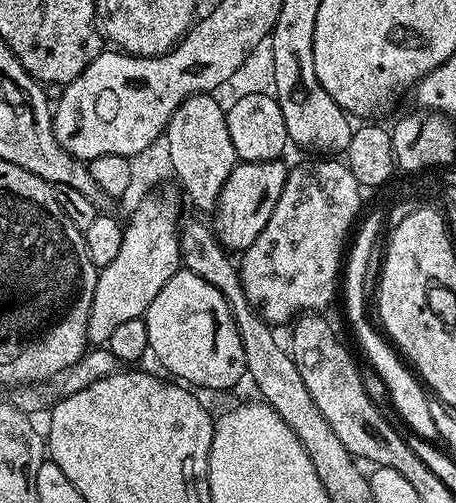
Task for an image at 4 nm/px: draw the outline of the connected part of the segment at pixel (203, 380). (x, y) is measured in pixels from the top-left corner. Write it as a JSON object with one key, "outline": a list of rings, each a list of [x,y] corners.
{"outline":[[[180,270],[168,278],[164,290],[152,298],[152,306],[148,306],[144,319],[149,351],[152,356],[154,352],[171,377],[195,389],[230,388],[244,380],[244,346],[234,316],[224,294],[220,294],[212,282],[200,278],[200,274]]]}

